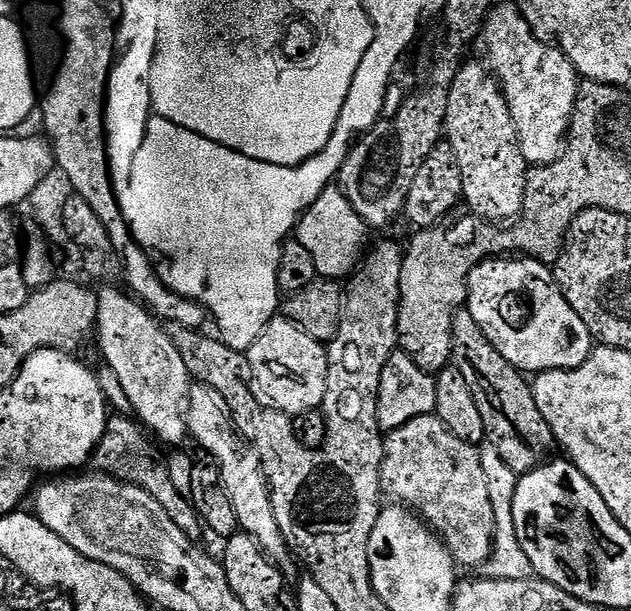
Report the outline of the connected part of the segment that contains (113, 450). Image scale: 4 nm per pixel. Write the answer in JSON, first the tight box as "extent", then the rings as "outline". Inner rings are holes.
{"extent":[94,415,202,542],"outline":[[[112,415],[109,416],[104,437],[96,448],[94,465],[96,461],[95,468],[99,472],[116,477],[119,481],[130,481],[133,485],[141,485],[149,495],[158,499],[158,503],[162,503],[166,515],[170,515],[170,519],[174,519],[174,523],[182,527],[182,531],[189,539],[199,542],[200,533],[202,534],[200,517],[194,511],[191,500],[178,495],[173,481],[170,480],[168,466],[162,457],[160,461],[160,453],[156,447],[158,447],[157,442],[131,416]]]}

